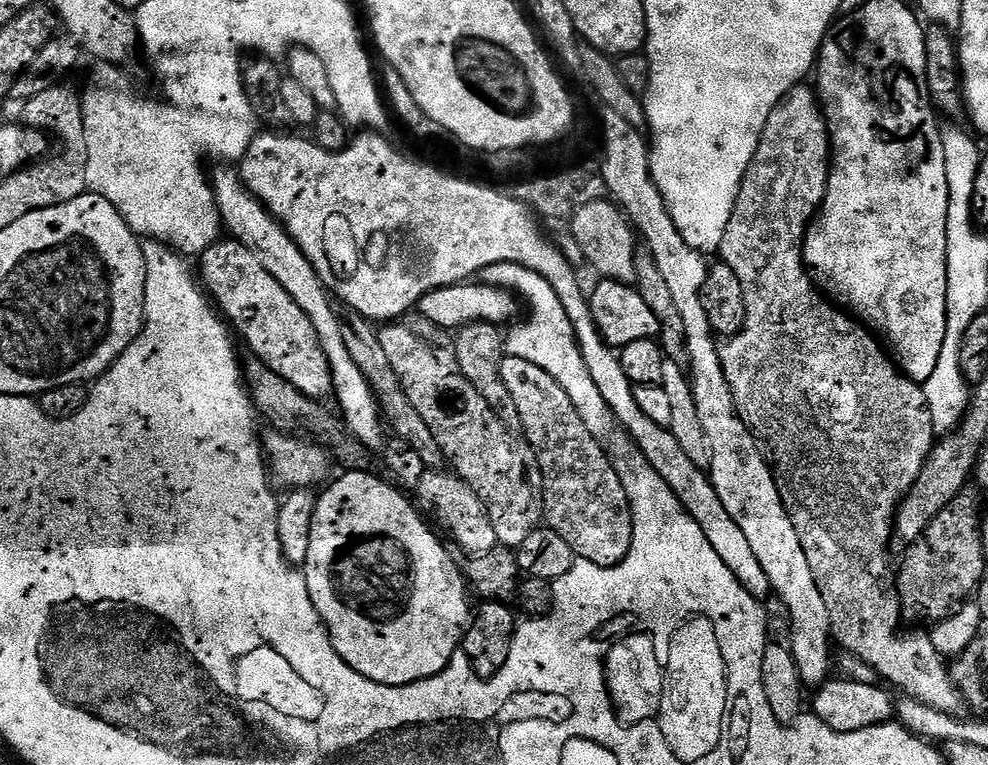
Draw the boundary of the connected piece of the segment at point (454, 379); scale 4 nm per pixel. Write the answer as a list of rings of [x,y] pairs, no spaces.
[[[403,322],[385,323],[378,331],[378,342],[382,346],[382,351],[386,353],[390,366],[394,366],[394,374],[398,374],[400,387],[410,398],[419,417],[429,426],[430,432],[434,434],[435,440],[439,442],[440,448],[444,452],[445,459],[453,464],[451,467],[457,476],[475,490],[488,509],[497,545],[518,550],[522,546],[522,542],[526,542],[528,535],[544,522],[542,486],[538,482],[534,482],[534,485],[527,484],[528,458],[524,454],[523,443],[521,441],[518,443],[512,438],[514,436],[511,431],[494,413],[484,396],[476,390],[470,380],[461,375],[459,360],[452,348],[435,348],[422,342],[422,338],[417,338],[411,330],[406,330]]]

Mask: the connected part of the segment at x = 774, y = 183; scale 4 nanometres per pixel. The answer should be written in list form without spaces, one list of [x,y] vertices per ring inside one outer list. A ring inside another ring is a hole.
[[[797,86],[793,88],[770,114],[770,118],[764,127],[762,138],[758,142],[758,150],[746,170],[743,182],[740,184],[740,193],[736,199],[732,217],[726,226],[726,234],[720,243],[719,259],[723,263],[730,265],[734,270],[734,274],[738,274],[738,282],[742,282],[742,290],[748,297],[748,317],[744,323],[744,328],[737,336],[731,337],[725,343],[728,345],[723,345],[720,348],[720,365],[726,374],[726,382],[732,391],[732,397],[736,403],[736,413],[739,414],[742,423],[747,428],[752,429],[757,441],[763,445],[767,455],[770,457],[772,475],[776,478],[776,488],[780,492],[784,509],[788,511],[788,517],[792,520],[794,530],[802,542],[802,550],[806,550],[806,562],[810,566],[810,574],[814,574],[814,578],[818,582],[818,590],[822,590],[822,602],[826,602],[833,641],[837,645],[840,643],[847,655],[856,656],[862,662],[869,664],[882,680],[885,679],[892,685],[902,689],[904,692],[902,694],[905,697],[922,702],[923,705],[930,706],[939,712],[959,715],[964,708],[963,697],[957,692],[945,659],[936,652],[929,635],[923,634],[923,636],[913,637],[906,632],[900,634],[902,614],[899,589],[895,586],[896,576],[893,565],[892,568],[890,566],[890,554],[888,552],[888,544],[892,542],[891,538],[894,534],[896,511],[900,507],[905,494],[909,492],[917,480],[922,466],[925,465],[929,454],[935,447],[936,433],[933,430],[933,419],[930,418],[923,387],[905,378],[883,347],[874,349],[872,360],[866,360],[865,357],[868,354],[868,350],[861,344],[867,336],[870,336],[869,329],[853,319],[851,315],[845,314],[839,307],[829,303],[818,291],[817,285],[805,265],[804,234],[808,231],[810,221],[817,215],[820,203],[823,202],[824,195],[828,189],[830,141],[828,139],[828,121],[818,103],[818,97],[811,87],[804,87]],[[827,456],[832,460],[836,460],[837,466],[840,467],[840,472],[844,475],[844,484],[848,487],[844,492],[844,496],[852,504],[816,504],[820,500],[819,494],[816,493],[820,488],[819,482],[816,480],[800,480],[800,468],[805,467],[805,474],[812,476],[815,474],[820,460],[826,459]]]

